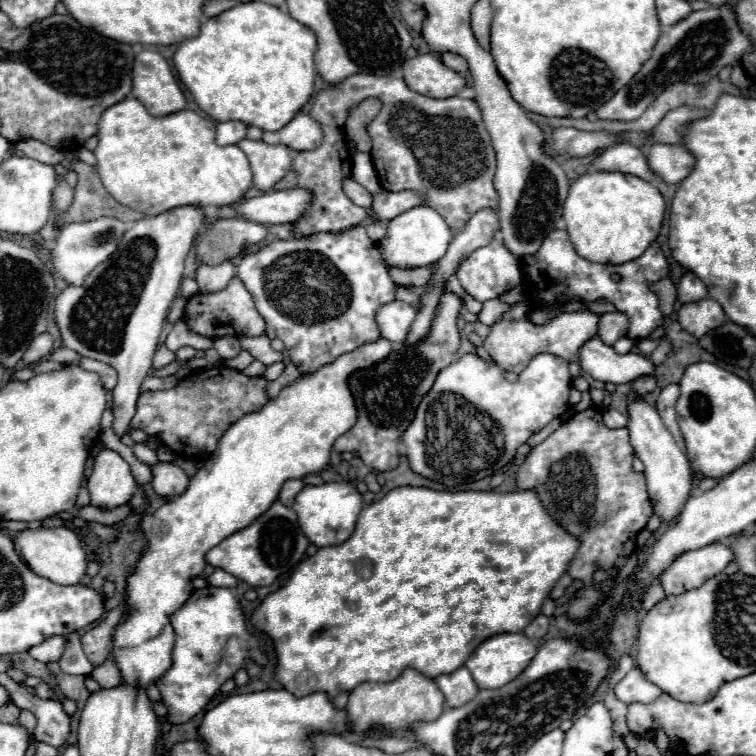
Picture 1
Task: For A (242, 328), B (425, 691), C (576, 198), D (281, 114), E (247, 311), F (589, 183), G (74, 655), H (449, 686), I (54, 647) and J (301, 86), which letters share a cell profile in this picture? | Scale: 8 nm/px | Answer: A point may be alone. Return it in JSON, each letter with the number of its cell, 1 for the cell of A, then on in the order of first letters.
{"A":1,"B":2,"C":3,"D":4,"E":1,"F":3,"G":5,"H":6,"I":7,"J":4}

